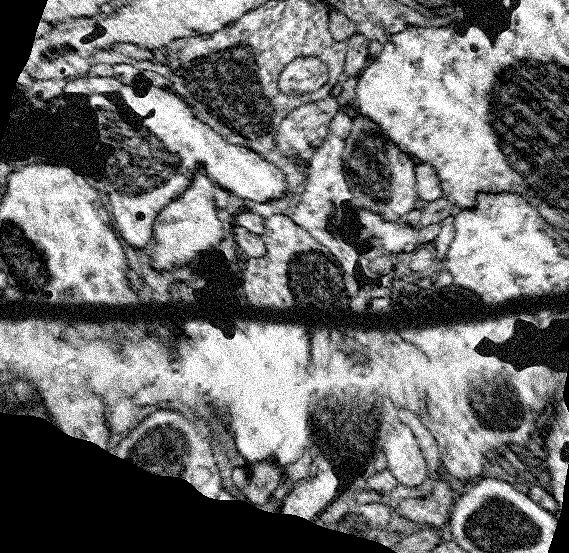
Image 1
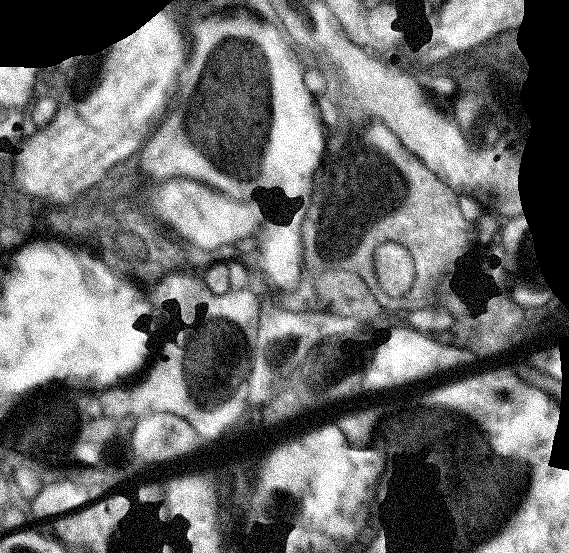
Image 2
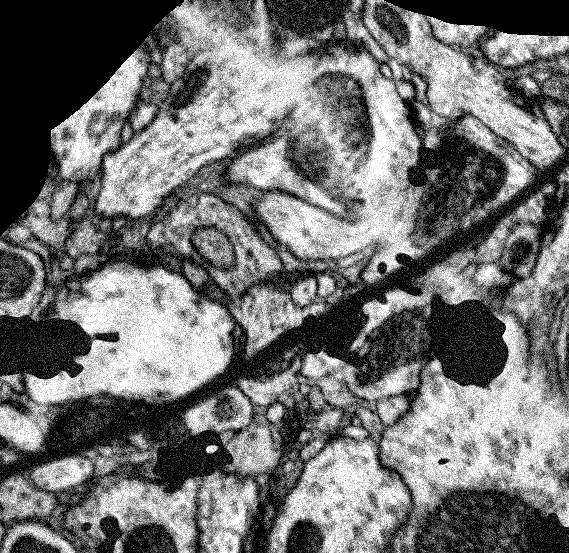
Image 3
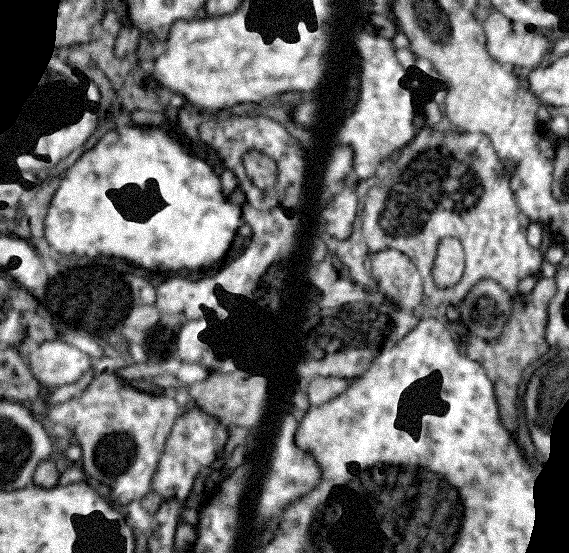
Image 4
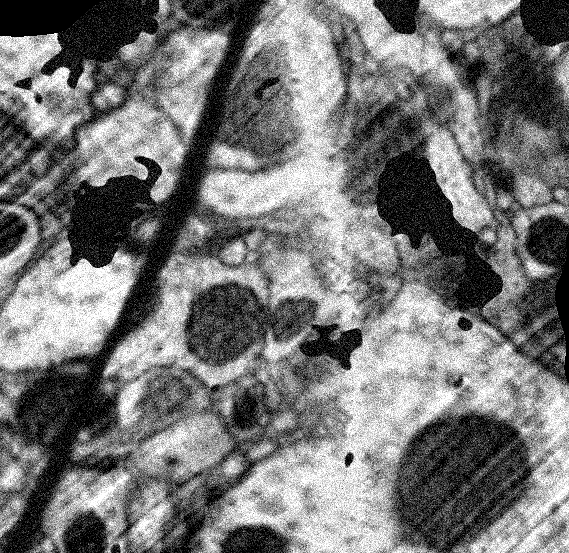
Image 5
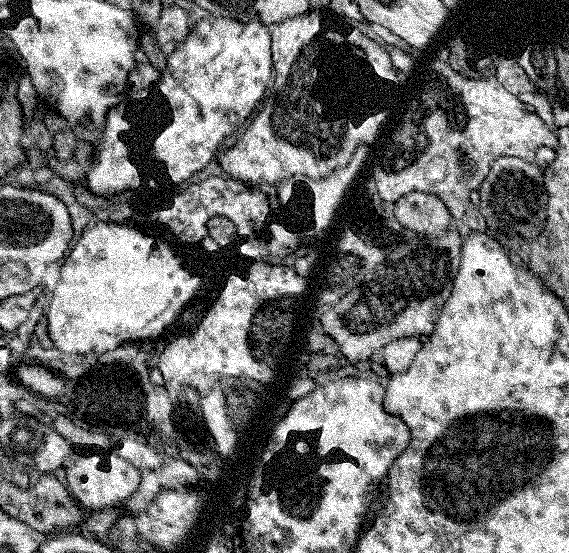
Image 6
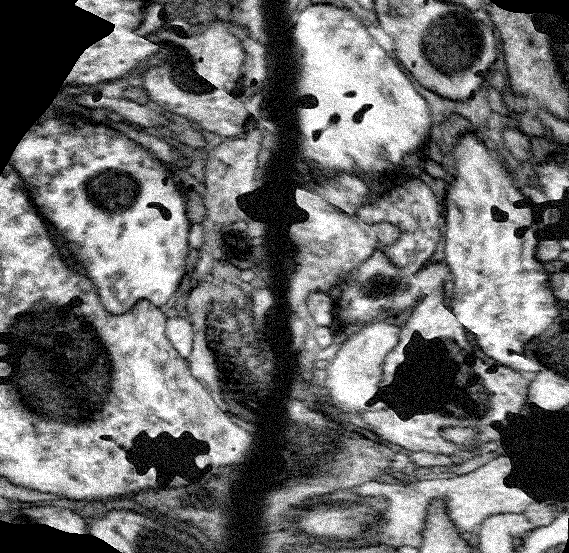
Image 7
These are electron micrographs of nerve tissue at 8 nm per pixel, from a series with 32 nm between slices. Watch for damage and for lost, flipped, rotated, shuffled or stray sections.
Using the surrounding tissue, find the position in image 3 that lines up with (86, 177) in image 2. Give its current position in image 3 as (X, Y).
(172, 179)

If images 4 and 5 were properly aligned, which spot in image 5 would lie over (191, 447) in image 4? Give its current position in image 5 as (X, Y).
(149, 510)

